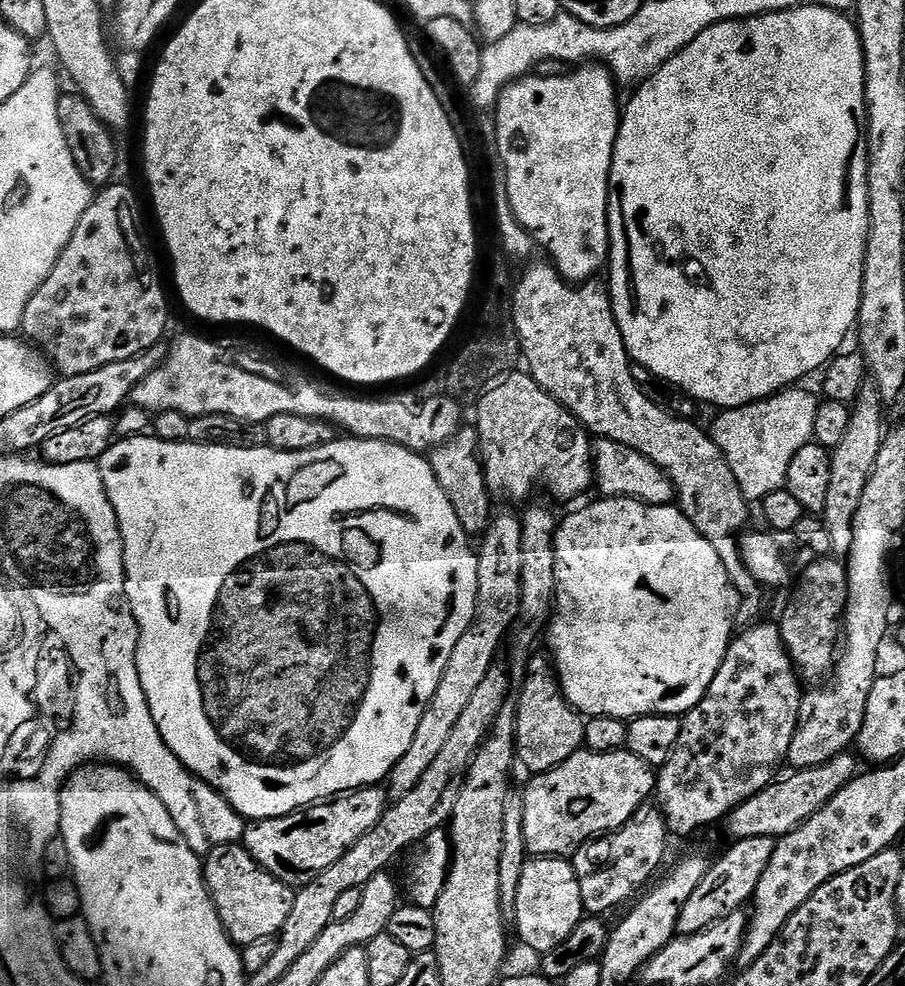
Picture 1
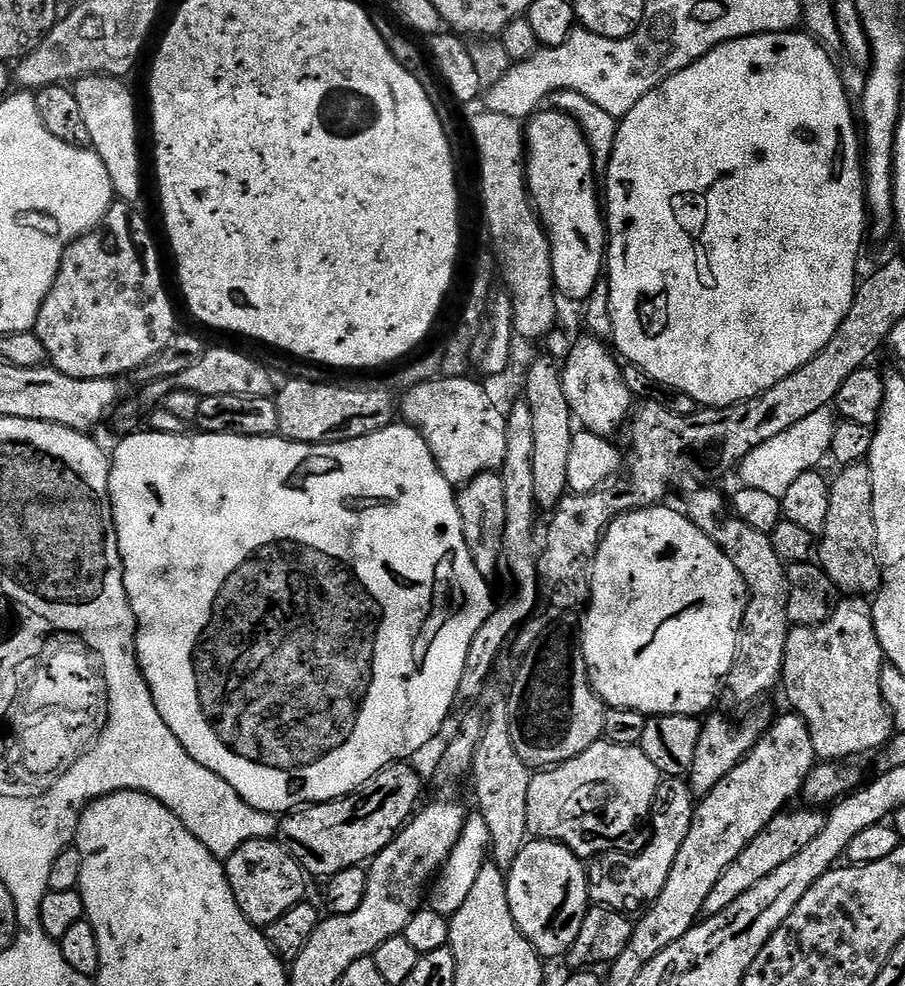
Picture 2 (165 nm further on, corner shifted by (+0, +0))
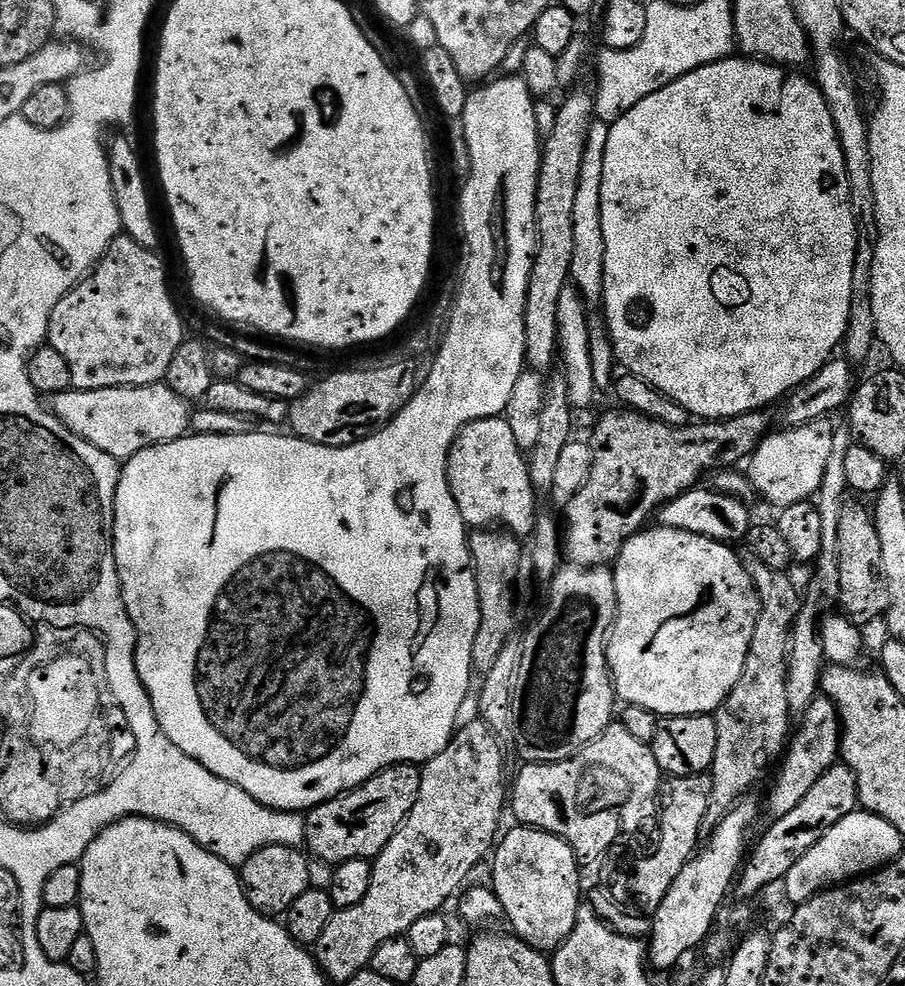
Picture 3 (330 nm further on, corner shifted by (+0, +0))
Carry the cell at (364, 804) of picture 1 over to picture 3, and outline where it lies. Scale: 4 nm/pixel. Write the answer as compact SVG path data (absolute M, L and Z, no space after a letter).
M391 764L377 776L371 776L365 784L311 809L304 825L307 851L317 861L329 866L347 860L371 861L386 846L386 842L390 842L400 824L408 817L408 811L412 809L420 789L420 774L421 769L417 765Z

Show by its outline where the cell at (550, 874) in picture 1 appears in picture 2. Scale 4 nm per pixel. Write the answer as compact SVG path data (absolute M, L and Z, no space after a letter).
M532 838L514 858L506 875L508 877L510 914L514 914L514 922L518 926L518 930L533 944L541 957L563 957L570 950L574 938L578 938L578 930L582 930L582 918L586 918L590 907L588 874L581 857L575 856L565 844L556 844L553 840Z

